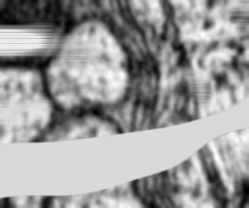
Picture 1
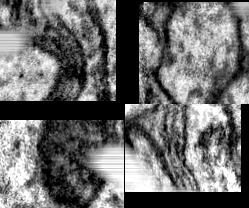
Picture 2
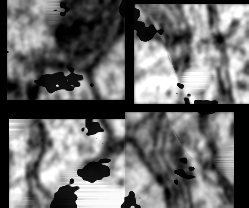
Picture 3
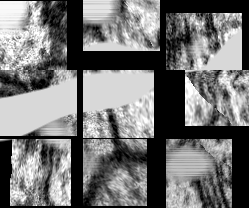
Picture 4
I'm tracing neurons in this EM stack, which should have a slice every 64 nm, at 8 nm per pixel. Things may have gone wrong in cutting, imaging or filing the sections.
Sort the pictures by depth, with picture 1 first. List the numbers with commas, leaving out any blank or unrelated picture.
1, 3, 4, 2

